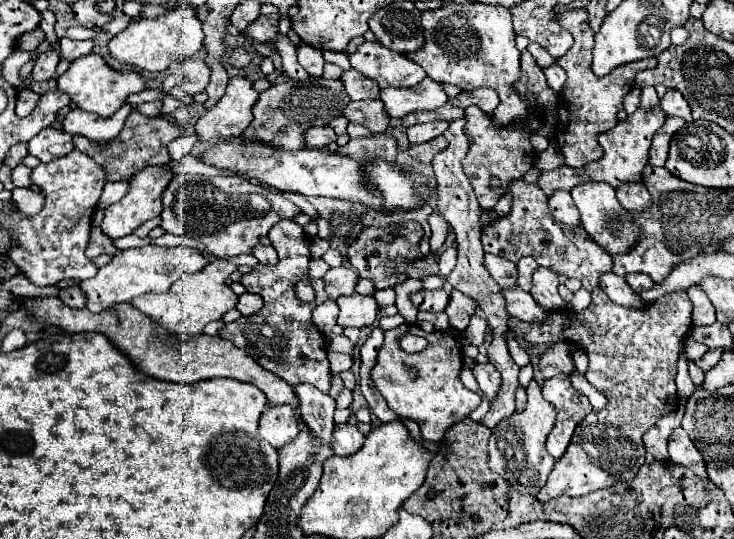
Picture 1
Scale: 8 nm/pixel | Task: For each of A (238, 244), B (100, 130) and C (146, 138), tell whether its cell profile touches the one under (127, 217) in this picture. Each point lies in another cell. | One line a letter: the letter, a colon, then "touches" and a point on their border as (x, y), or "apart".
A: touches (162, 195)
B: apart
C: touches (145, 167)

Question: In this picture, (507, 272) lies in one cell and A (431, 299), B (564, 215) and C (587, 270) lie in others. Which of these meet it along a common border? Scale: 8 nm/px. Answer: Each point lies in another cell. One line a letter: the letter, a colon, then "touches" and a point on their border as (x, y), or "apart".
A: apart
B: apart
C: touches (500, 256)

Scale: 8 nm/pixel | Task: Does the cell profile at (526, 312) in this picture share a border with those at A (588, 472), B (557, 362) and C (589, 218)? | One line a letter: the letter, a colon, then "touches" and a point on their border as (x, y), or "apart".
A: touches (529, 321)
B: apart
C: apart

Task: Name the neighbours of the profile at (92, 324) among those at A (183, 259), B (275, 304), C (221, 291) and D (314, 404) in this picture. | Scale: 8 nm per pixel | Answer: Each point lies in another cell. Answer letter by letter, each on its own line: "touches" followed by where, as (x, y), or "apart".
A: touches (107, 311)
B: touches (256, 361)
C: touches (149, 318)
D: touches (299, 410)

